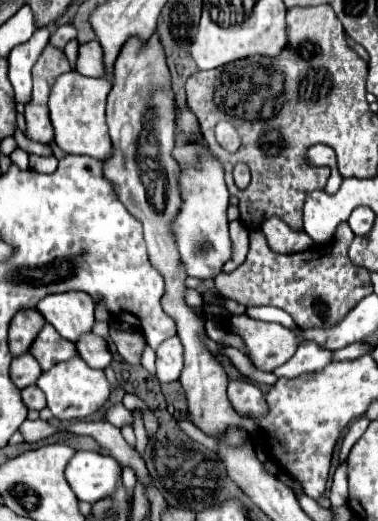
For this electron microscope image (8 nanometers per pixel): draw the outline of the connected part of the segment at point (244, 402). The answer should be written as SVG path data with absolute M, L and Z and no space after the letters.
M246 379L232 380L229 383L229 401L237 413L251 413L251 415L265 415L267 403L263 392L257 385Z

